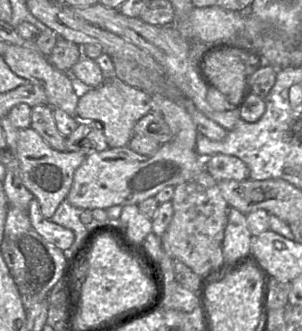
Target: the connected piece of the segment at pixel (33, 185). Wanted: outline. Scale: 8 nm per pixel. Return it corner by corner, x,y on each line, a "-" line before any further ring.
32,128
19,129
17,154
24,186
39,202
42,215
45,218
51,218
58,206
66,200
72,186
75,171
83,163
88,154
56,151

